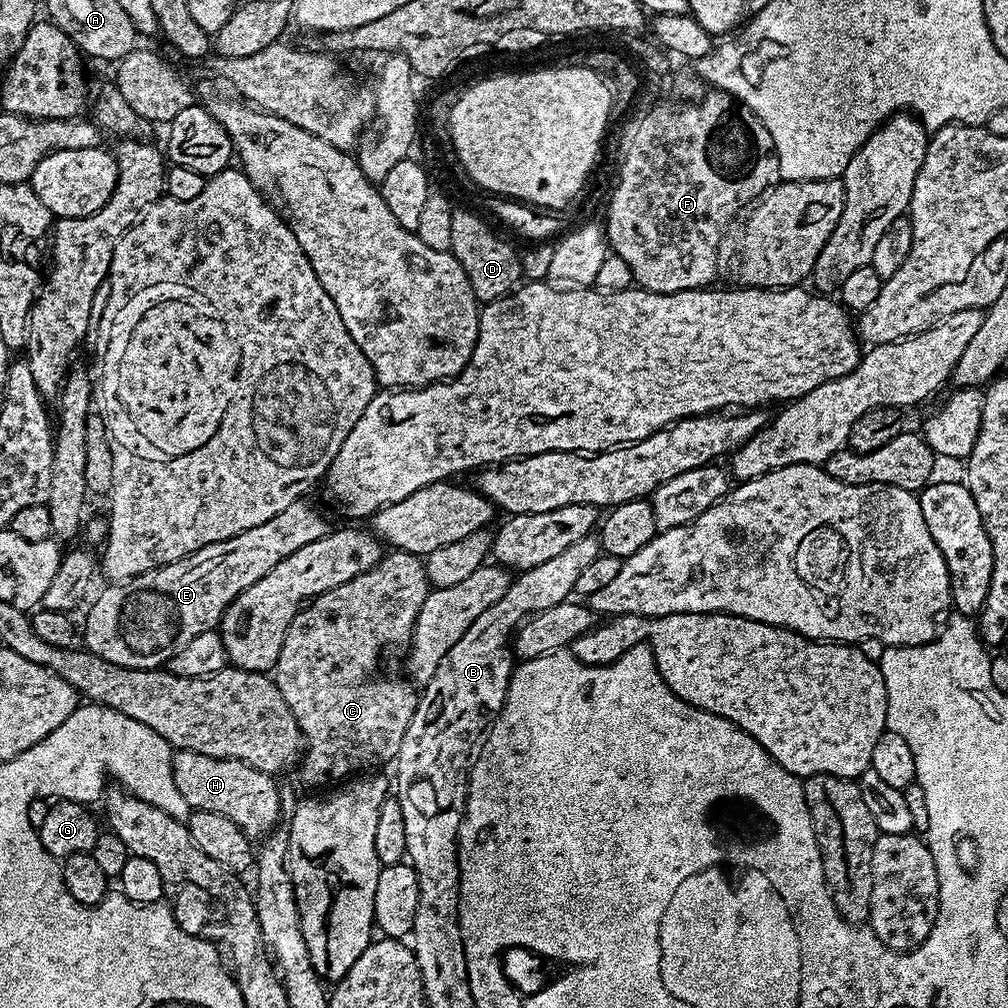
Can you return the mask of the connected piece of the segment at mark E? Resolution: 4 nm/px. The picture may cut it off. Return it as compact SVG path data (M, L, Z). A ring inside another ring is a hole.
M301 498L290 502L290 506L286 506L286 510L282 510L282 514L274 514L274 518L270 518L270 522L262 522L262 526L254 526L254 530L246 530L242 534L238 534L229 540L222 542L214 542L205 548L199 548L194 554L190 554L186 558L182 558L173 564L167 564L161 568L150 570L141 576L135 576L132 580L123 582L112 582L100 592L100 597L92 604L92 609L88 612L88 617L84 620L84 628L82 624L82 644L89 652L98 654L98 658L102 658L107 664L114 666L126 666L127 668L148 668L163 669L168 661L174 658L176 652L183 650L190 642L194 642L194 638L198 638L198 634L213 631L219 625L220 619L224 616L224 611L234 602L234 598L238 598L240 592L244 592L250 586L254 586L254 582L258 582L258 578L262 578L270 570L274 570L274 566L278 566L278 562L282 562L290 554L294 554L294 550L302 550L302 546L307 546L310 542L318 542L318 538L322 538L330 530L330 524L324 521L324 516L312 504L307 504L307 499Z

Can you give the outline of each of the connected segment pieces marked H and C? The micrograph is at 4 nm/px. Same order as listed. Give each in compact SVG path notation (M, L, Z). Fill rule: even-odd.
M186 749L173 751L172 766L174 783L192 810L210 810L214 814L230 818L230 822L242 828L253 842L267 838L277 831L279 824L276 823L282 817L280 788L271 775L244 761L208 757Z
M392 550L386 555L383 555L379 562L370 570L366 570L366 574L358 574L358 578L354 578L350 582L342 582L342 586L334 586L334 590L326 590L320 596L307 601L301 607L300 611L296 613L296 617L290 622L290 626L286 630L286 638L282 642L282 650L278 654L278 662L274 669L274 679L278 690L282 692L282 696L285 698L287 705L290 706L291 713L297 719L297 724L303 736L304 749L302 759L298 764L298 771L300 770L300 776L306 783L333 783L332 785L335 785L337 782L340 782L335 782L335 780L340 780L343 776L349 775L348 777L351 777L353 774L360 774L365 770L380 770L383 769L380 768L383 764L391 765L395 761L398 750L402 746L402 738L406 738L406 730L410 726L410 718L414 718L418 692L411 679L403 678L404 680L395 680L392 676L380 676L377 680L372 680L372 675L375 674L376 667L380 664L380 651L383 648L388 648L391 644L407 645L411 641L416 619L422 610L422 602L426 602L429 591L430 585L428 575L424 569L424 560L409 552Z

